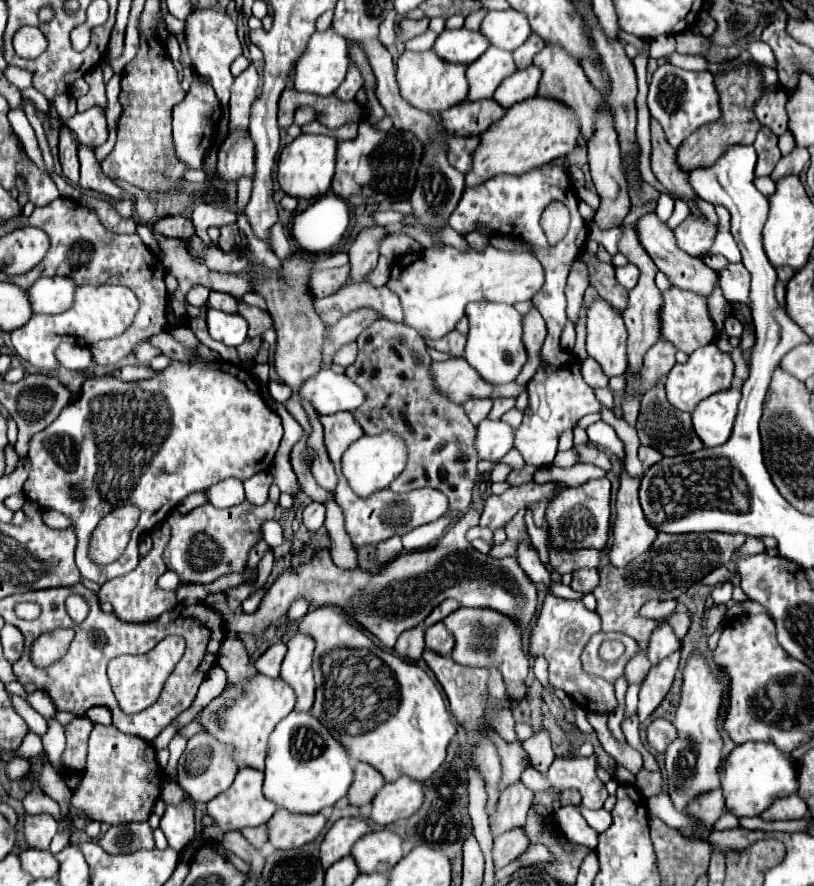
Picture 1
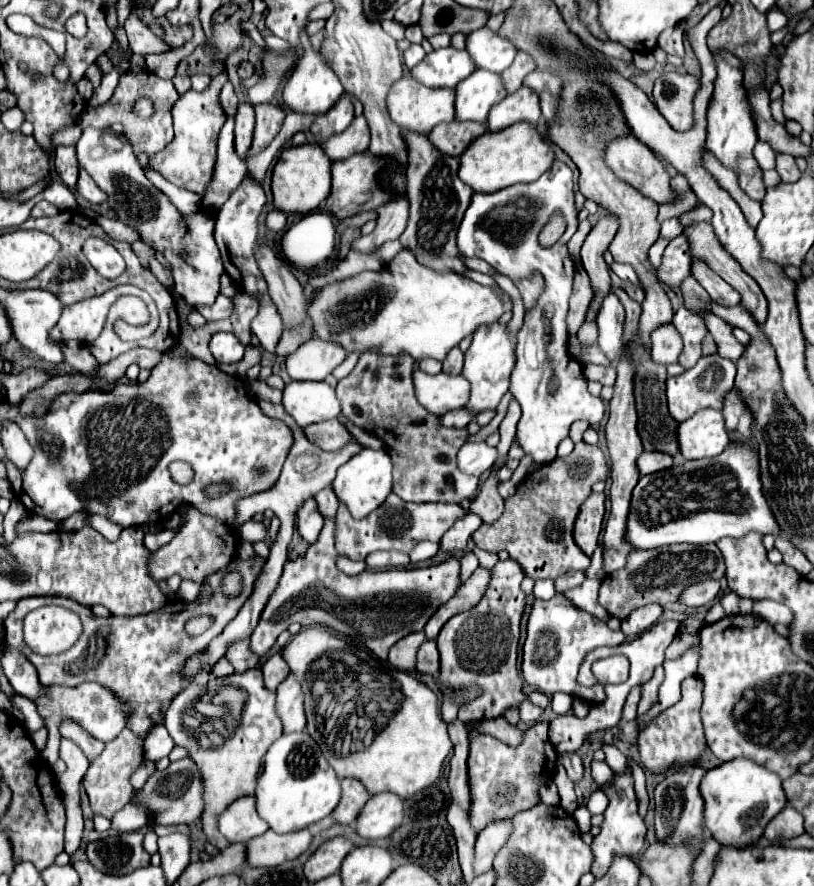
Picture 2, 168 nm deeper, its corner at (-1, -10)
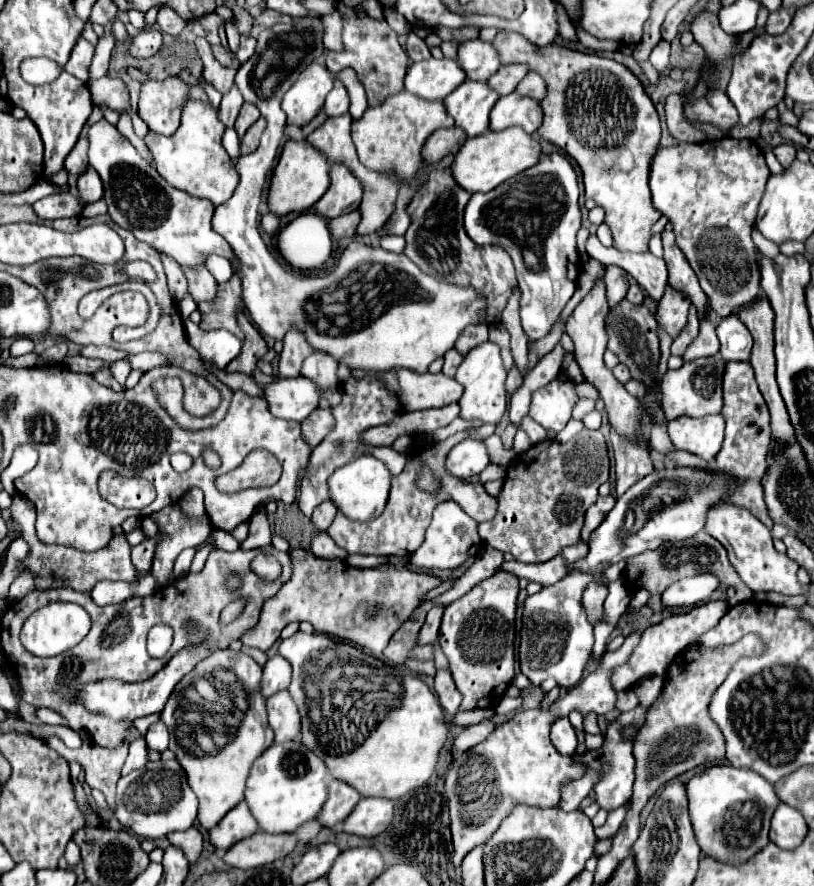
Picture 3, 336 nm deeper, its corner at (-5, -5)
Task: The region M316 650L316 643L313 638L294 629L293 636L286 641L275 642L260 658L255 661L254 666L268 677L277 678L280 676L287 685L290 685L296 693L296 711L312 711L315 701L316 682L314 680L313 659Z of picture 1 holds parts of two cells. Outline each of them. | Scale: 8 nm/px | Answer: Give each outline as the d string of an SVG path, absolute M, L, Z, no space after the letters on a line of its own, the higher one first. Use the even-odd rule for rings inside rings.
M294 629L293 636L286 640L287 653L282 660L280 678L296 693L296 711L312 711L315 701L313 659L316 643L313 638Z
M286 641L275 642L260 658L255 661L254 666L268 677L277 678L281 673L282 660L287 653Z

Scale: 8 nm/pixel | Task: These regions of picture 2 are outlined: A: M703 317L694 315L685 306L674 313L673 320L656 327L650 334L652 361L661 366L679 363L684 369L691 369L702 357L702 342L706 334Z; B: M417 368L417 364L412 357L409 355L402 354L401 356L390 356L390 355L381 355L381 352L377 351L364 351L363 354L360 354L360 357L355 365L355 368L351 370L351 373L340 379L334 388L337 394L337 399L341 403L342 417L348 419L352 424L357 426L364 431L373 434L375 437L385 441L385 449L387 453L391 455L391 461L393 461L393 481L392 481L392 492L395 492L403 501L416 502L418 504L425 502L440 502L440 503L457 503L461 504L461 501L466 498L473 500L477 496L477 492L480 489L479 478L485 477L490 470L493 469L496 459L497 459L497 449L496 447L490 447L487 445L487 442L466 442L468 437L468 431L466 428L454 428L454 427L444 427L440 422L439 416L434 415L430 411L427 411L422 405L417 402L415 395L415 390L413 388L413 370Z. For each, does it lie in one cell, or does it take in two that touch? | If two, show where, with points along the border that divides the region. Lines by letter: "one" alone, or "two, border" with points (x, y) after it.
A: two, border (672, 321), (672, 325), (680, 335), (683, 346), (678, 355), (678, 361)
B: two, border (465, 441), (456, 453), (456, 465), (462, 471), (475, 475), (478, 478)

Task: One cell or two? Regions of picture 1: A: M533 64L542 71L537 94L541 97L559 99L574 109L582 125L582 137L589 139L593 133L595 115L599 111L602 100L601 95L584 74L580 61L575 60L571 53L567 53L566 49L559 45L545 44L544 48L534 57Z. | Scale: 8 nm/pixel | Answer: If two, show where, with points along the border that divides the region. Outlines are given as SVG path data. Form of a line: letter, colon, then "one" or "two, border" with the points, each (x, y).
A: one

